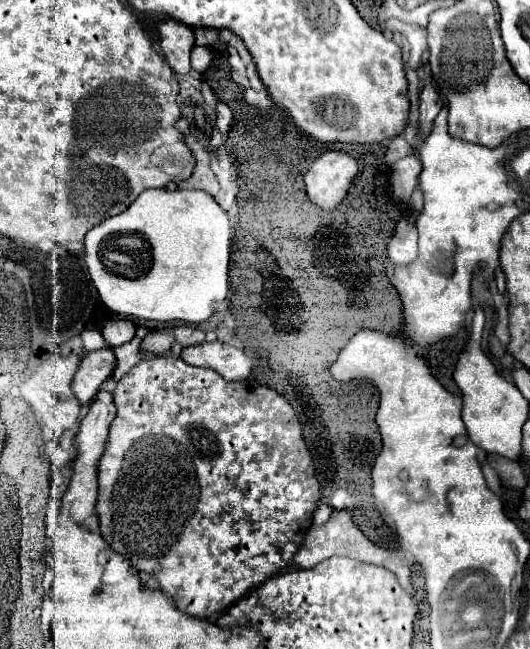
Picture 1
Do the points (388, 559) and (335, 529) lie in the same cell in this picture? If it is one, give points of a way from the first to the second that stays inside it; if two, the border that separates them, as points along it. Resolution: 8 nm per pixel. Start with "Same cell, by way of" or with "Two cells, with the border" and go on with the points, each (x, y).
Same cell, by way of (358, 544)

